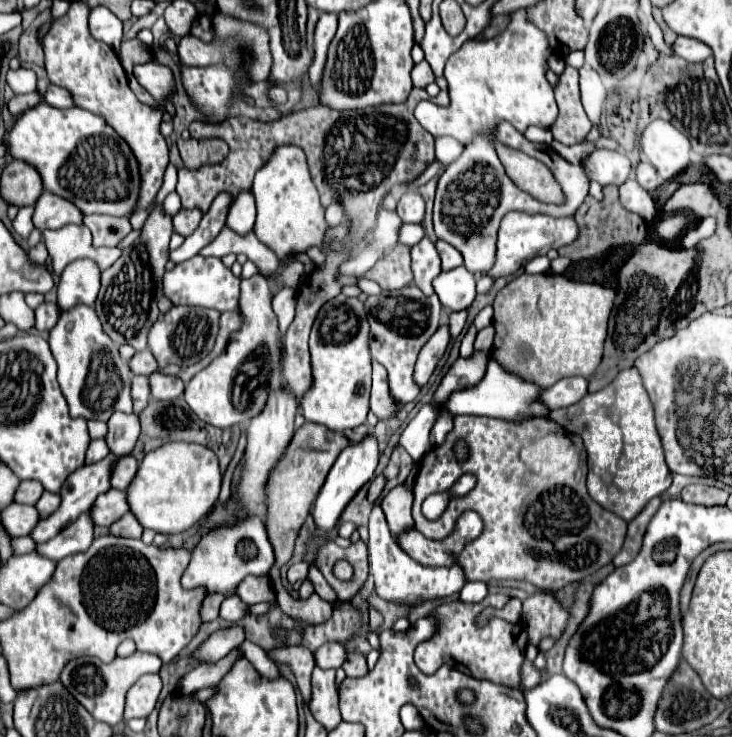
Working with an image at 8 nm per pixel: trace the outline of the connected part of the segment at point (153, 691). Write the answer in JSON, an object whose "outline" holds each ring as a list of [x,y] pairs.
{"outline":[[[144,675],[140,677],[126,695],[126,711],[124,721],[130,721],[134,717],[148,717],[156,705],[156,699],[160,695],[162,681],[160,675]]]}

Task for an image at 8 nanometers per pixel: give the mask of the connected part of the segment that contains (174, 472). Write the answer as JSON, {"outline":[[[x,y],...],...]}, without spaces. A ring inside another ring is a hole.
{"outline":[[[174,441],[160,445],[138,461],[138,473],[126,489],[126,501],[130,513],[134,513],[142,527],[162,535],[174,535],[190,529],[208,513],[218,501],[220,485],[222,475],[218,459],[210,449],[198,443]]]}

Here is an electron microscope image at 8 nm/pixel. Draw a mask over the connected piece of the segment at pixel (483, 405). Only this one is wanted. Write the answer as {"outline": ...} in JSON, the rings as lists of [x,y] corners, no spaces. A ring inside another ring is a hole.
{"outline":[[[490,359],[484,379],[472,389],[464,389],[464,391],[454,393],[450,397],[446,409],[454,415],[458,415],[458,413],[486,415],[486,417],[516,421],[516,419],[526,419],[526,417],[540,417],[540,415],[548,413],[548,409],[538,401],[538,395],[540,395],[538,385],[522,381],[518,375],[512,375],[512,373],[504,371],[494,359]]]}

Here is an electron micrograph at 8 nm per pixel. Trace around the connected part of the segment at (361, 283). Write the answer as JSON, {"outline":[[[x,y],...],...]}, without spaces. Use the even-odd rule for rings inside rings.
{"outline":[[[360,277],[360,279],[356,281],[356,285],[360,287],[360,291],[362,291],[364,295],[378,295],[378,293],[382,293],[380,285],[378,285],[376,281],[370,281],[370,279],[366,279],[366,277]]]}

